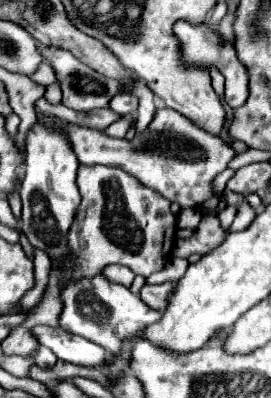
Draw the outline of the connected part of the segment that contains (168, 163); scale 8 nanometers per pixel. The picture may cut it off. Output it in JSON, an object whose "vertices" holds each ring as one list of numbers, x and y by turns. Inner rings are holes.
{"vertices":[[172,108,156,110,148,128,138,132,134,140,110,138,102,130,66,124,54,116,38,114,38,118,58,122,66,130,80,164,120,166,124,172,136,176,144,186,160,192,166,200,180,204,180,208,204,208,204,202,216,196,214,178,222,170,226,170,230,160,236,156,236,150,228,142,204,132,192,120,188,120,186,116,182,116]]}

